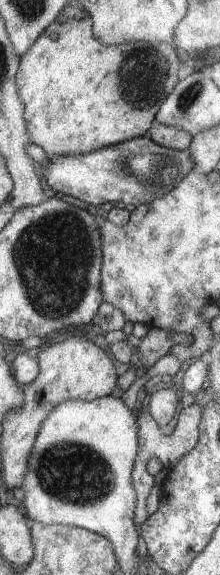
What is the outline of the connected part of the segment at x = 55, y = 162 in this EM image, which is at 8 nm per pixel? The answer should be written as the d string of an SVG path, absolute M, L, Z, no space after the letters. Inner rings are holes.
M146 135L89 153L51 155L48 162L39 168L39 176L49 194L61 193L93 206L99 206L101 202L123 202L135 207L170 193L190 172L193 163L187 149L173 151L158 146Z

